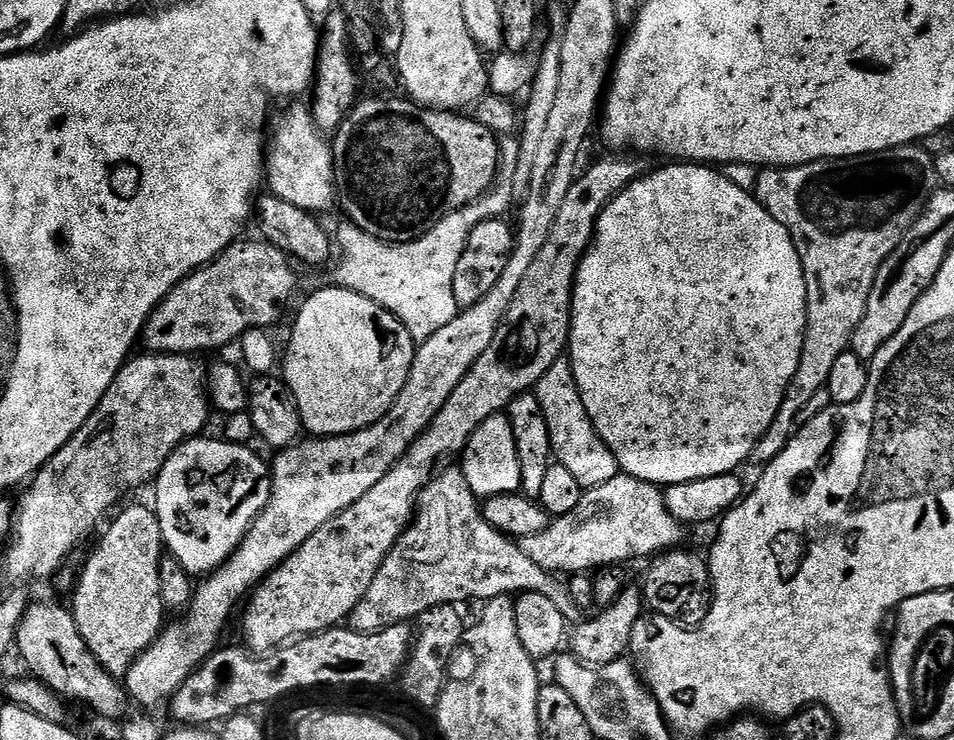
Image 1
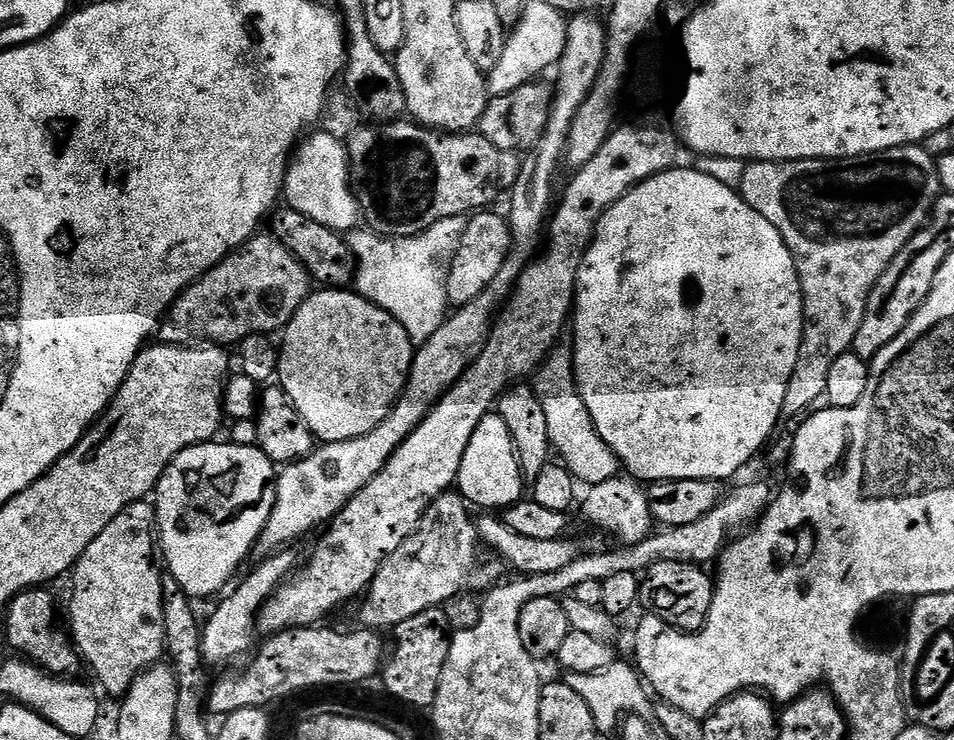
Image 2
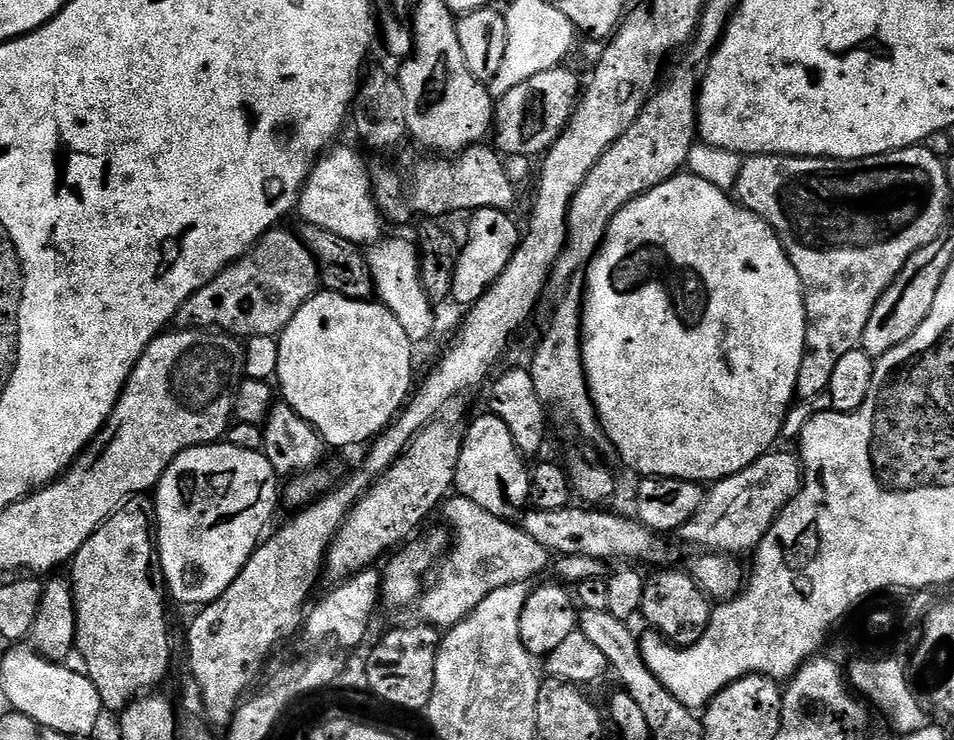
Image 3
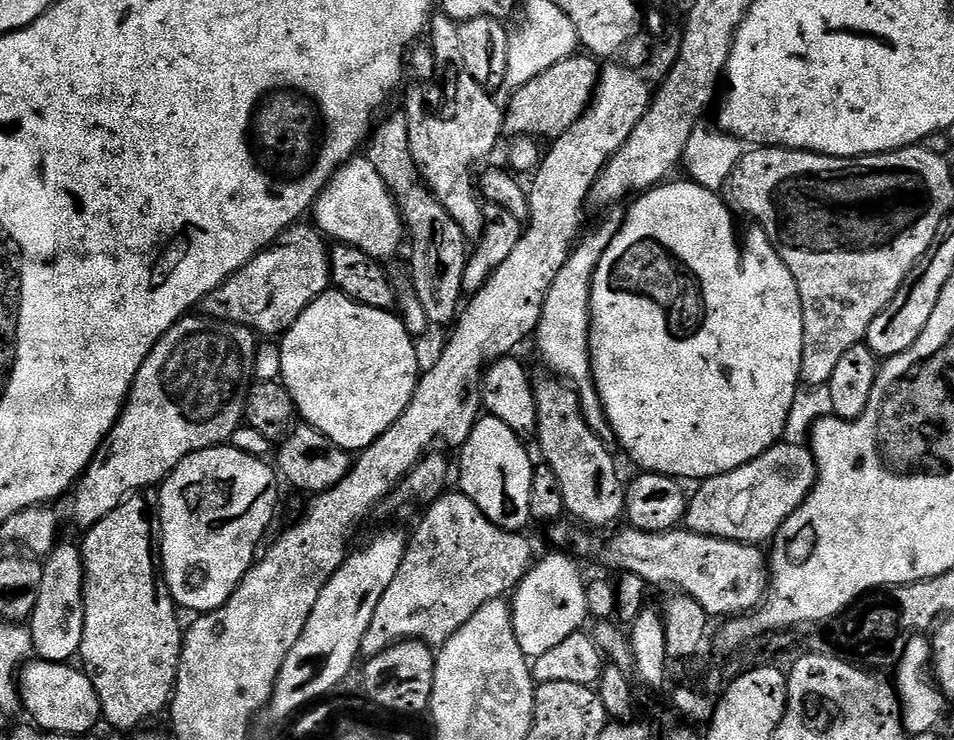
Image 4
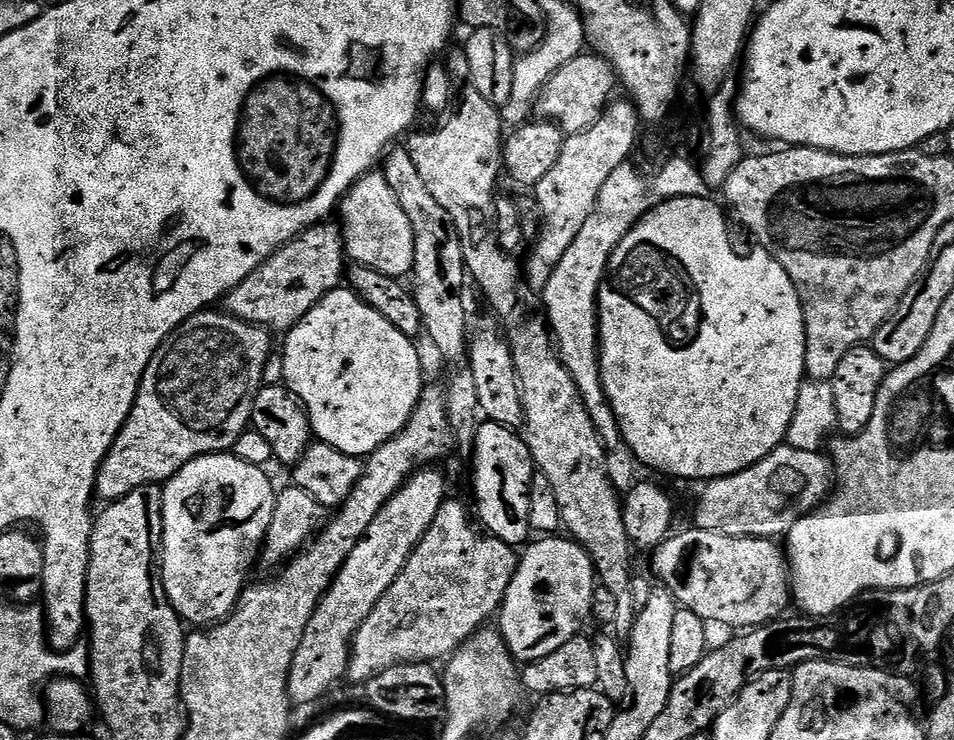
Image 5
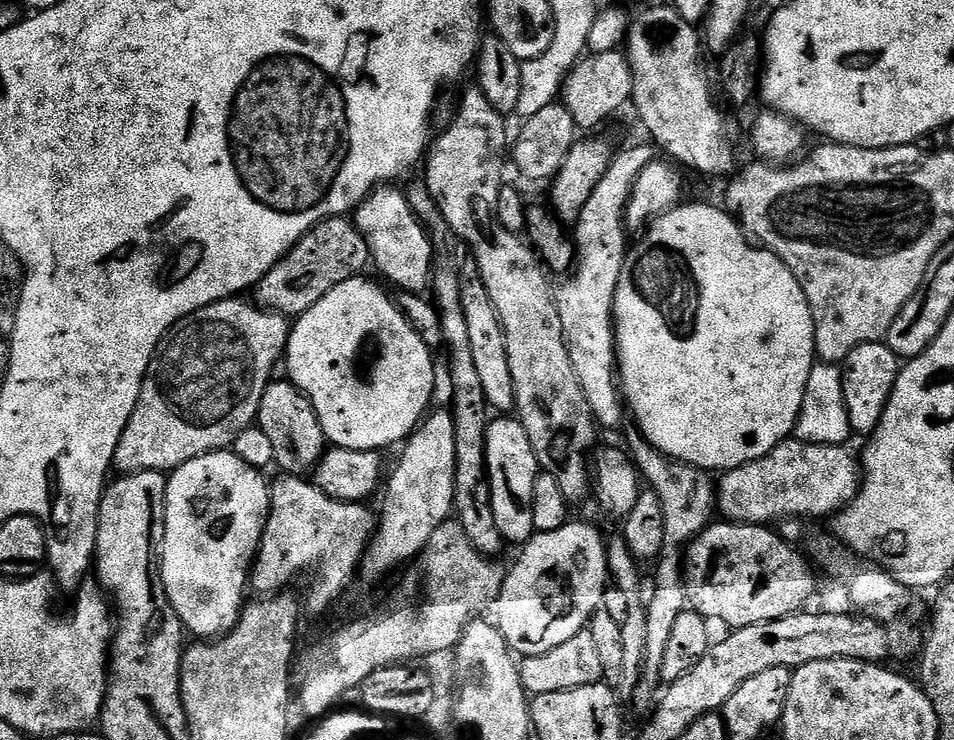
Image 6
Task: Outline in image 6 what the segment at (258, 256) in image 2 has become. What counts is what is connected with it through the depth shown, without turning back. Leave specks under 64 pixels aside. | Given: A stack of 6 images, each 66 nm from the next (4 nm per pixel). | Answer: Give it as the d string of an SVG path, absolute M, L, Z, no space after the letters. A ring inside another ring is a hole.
M332 216L328 220L322 220L315 228L310 229L303 238L300 239L286 255L277 262L260 280L254 289L255 303L263 308L265 312L277 312L278 315L285 318L298 318L310 306L322 302L334 286L342 282L351 280L353 276L363 273L364 267L369 267L370 257L368 248L365 246L359 230L351 219L342 216Z

